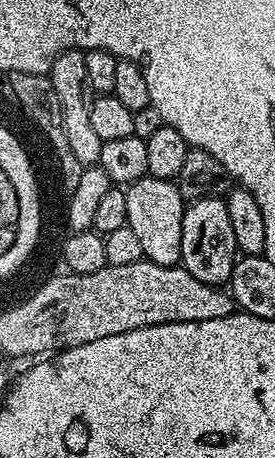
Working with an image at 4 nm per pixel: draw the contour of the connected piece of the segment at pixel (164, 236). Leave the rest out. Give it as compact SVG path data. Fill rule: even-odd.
M148 175L126 188L127 193L127 225L133 234L141 240L143 259L149 263L180 266L181 257L181 221L185 200L179 192L178 182L169 179L158 179Z

